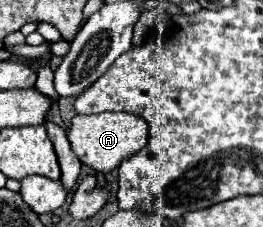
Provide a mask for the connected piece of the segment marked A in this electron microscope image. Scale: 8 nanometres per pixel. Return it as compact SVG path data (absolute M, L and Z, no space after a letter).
M104 112L104 114L78 114L68 130L68 140L78 160L96 172L110 172L120 166L122 160L134 156L148 144L148 126L140 116L128 112Z

